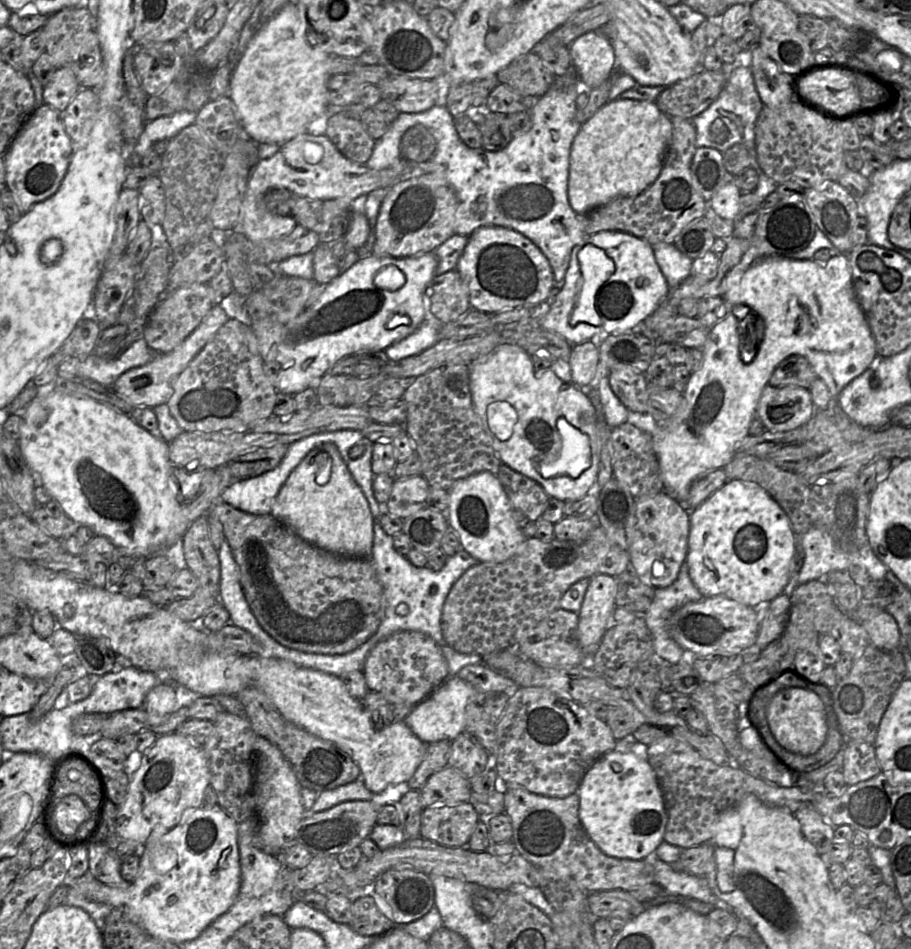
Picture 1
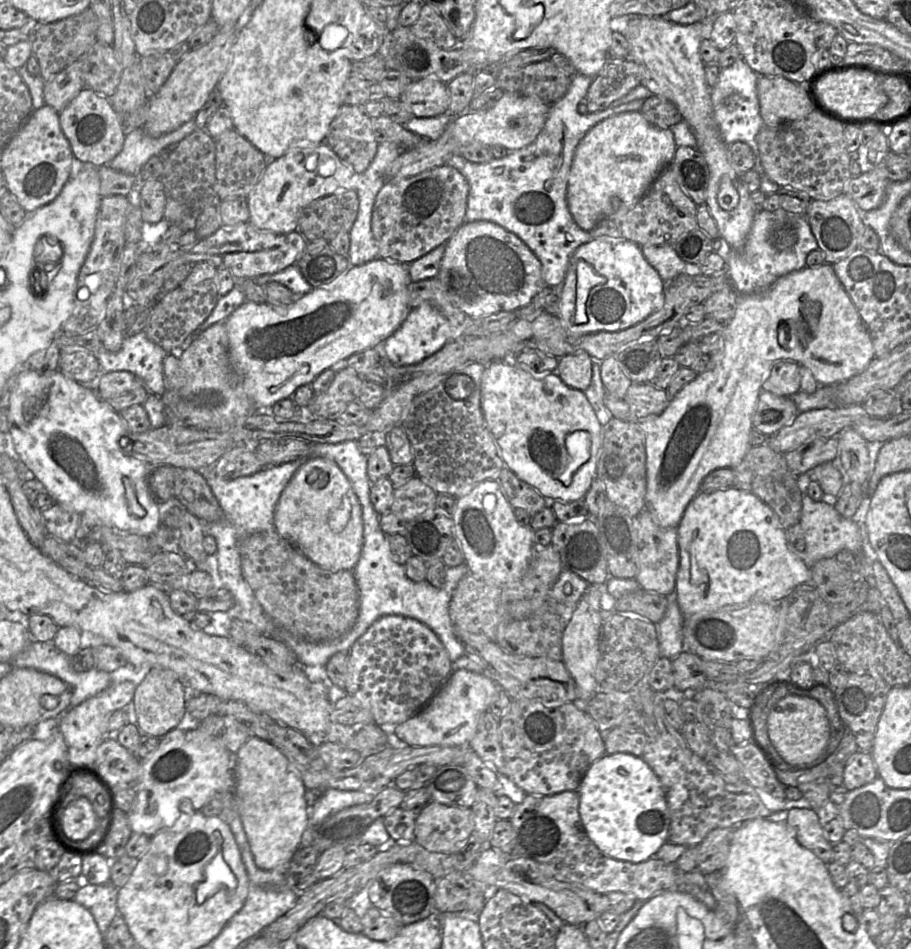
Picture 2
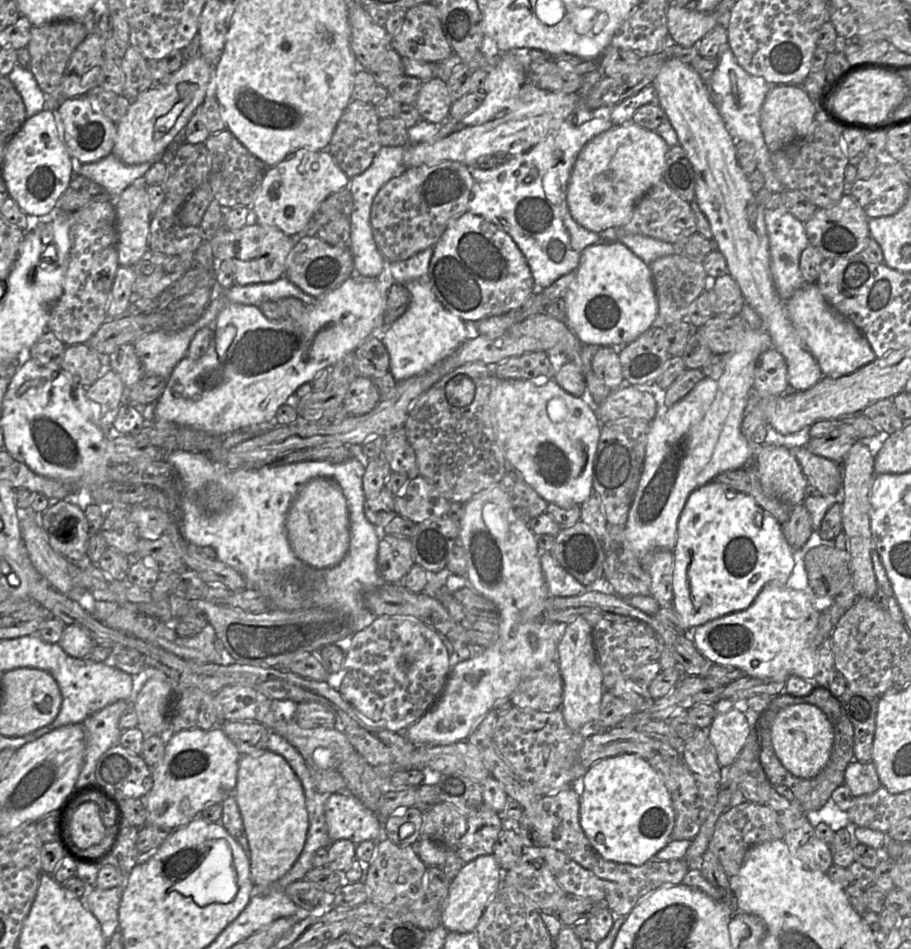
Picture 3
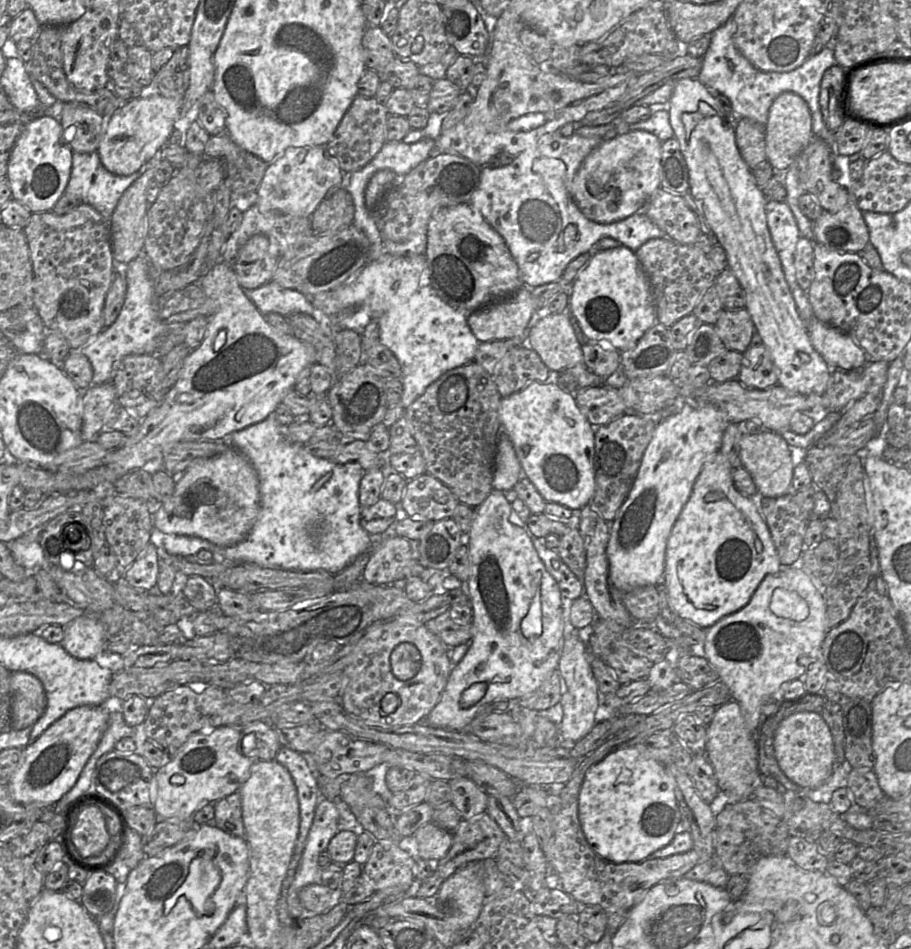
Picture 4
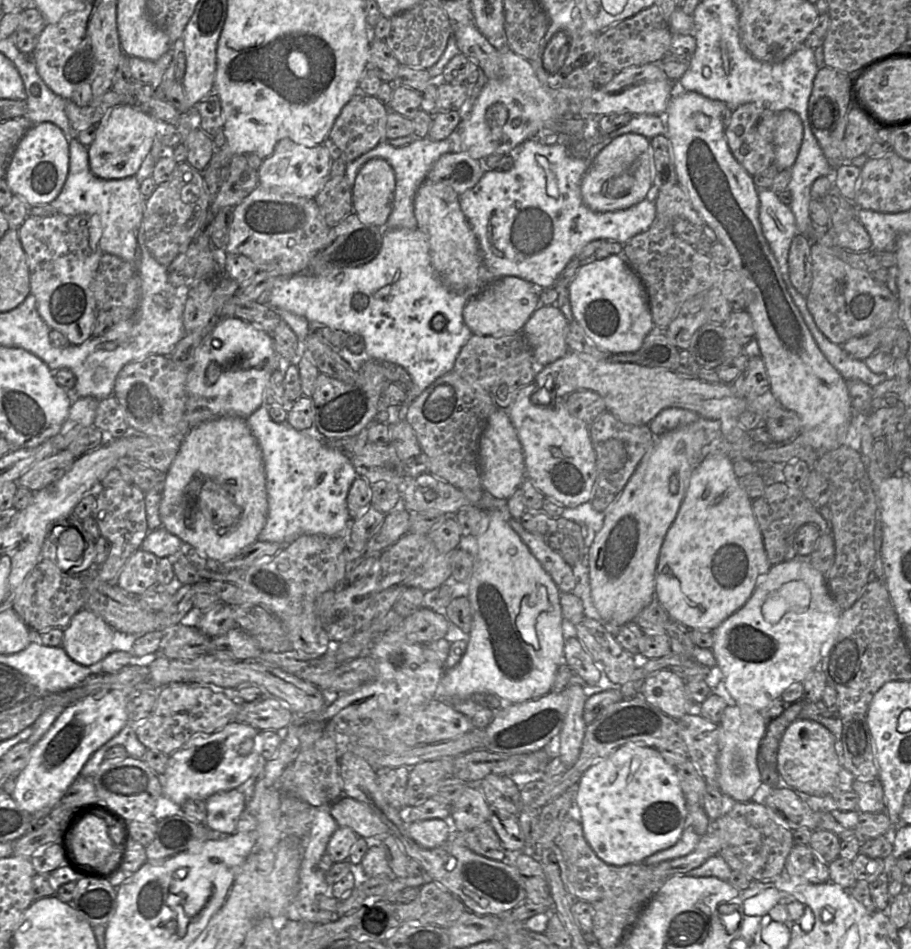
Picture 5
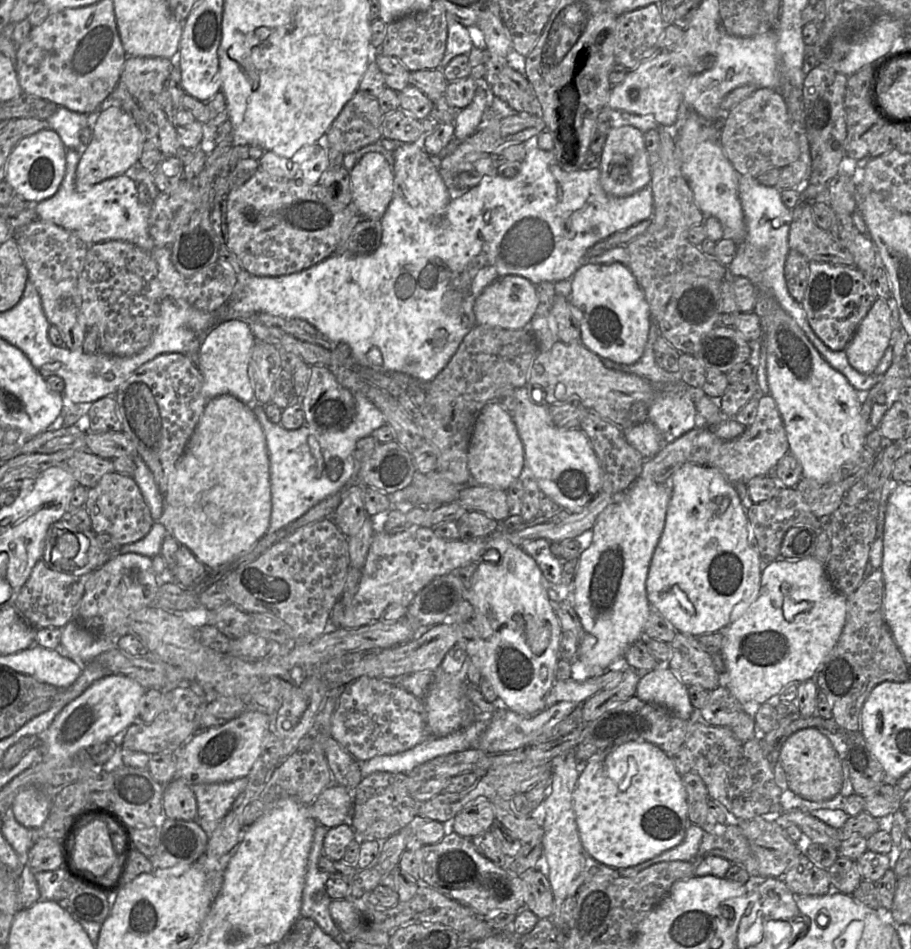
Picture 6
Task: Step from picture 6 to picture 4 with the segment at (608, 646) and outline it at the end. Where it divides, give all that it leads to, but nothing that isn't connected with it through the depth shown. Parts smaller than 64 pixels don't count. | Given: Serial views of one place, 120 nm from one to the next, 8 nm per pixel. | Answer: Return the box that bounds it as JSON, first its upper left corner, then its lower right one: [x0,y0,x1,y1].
[606,403,728,592]

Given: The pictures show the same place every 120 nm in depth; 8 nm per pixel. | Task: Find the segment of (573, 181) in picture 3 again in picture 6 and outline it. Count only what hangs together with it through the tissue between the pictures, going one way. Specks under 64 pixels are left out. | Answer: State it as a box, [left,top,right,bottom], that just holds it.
[600,125,651,197]

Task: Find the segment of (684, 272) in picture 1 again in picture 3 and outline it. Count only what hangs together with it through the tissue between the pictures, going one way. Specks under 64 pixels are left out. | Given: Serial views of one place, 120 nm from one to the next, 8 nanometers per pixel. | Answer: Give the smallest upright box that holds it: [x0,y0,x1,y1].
[617,234,675,265]

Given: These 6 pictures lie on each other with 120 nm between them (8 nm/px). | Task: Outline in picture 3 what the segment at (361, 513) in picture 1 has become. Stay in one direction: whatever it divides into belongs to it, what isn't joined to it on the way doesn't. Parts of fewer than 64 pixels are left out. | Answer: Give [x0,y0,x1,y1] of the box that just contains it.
[286,477,350,569]

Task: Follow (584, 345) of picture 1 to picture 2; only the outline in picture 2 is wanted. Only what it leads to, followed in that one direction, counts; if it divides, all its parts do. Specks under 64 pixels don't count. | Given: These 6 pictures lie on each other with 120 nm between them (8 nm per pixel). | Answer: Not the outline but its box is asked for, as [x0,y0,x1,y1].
[557,351,592,392]

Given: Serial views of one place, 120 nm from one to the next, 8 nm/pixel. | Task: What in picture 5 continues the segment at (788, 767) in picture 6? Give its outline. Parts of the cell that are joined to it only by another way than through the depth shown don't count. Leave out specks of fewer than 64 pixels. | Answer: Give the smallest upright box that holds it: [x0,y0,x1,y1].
[776,718,841,796]

